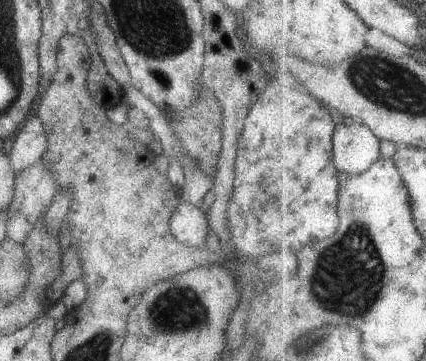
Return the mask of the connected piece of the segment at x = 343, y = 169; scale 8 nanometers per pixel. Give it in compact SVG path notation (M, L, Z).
M342 121L333 141L334 164L340 174L362 174L382 156L380 138L359 122Z

